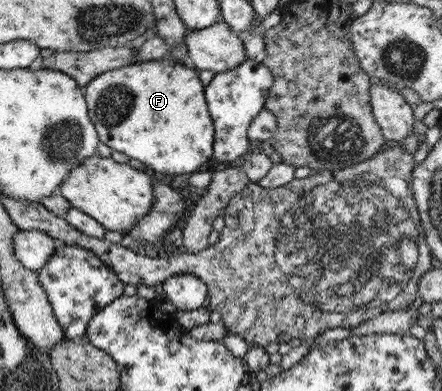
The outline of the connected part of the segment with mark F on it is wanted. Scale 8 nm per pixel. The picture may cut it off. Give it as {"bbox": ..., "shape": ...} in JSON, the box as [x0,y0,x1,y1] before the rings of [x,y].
{"bbox":[82,57,214,175],"shape":[[[160,57],[99,73],[82,89],[98,139],[110,149],[168,175],[197,172],[210,159],[214,127],[196,69]]]}

